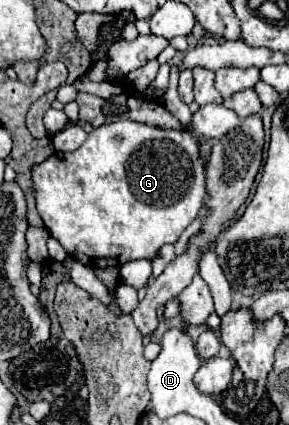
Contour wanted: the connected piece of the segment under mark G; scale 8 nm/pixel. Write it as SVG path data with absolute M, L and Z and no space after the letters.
M204 105L198 109L198 113L192 115L192 127L194 133L188 131L174 131L174 129L160 129L160 127L150 127L150 125L140 125L134 121L114 121L102 127L96 127L88 139L84 141L84 145L72 153L54 153L52 157L48 157L46 161L34 165L32 169L32 183L34 183L34 195L36 195L36 207L38 213L46 225L46 229L50 231L50 235L54 239L58 239L58 243L66 249L66 253L70 257L74 257L76 261L88 265L88 267L110 267L110 265L124 265L126 261L134 261L134 259L150 259L162 245L166 243L176 243L176 239L182 235L182 231L200 215L200 209L204 205L204 197L206 197L206 177L204 177L204 163L198 155L198 139L220 139L224 137L230 129L236 129L242 125L242 119L228 107L224 105Z

